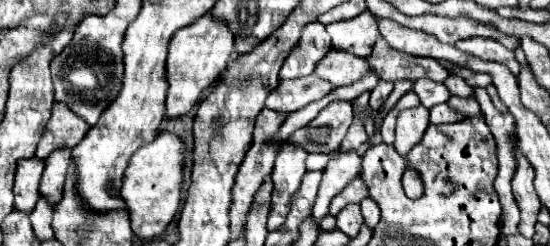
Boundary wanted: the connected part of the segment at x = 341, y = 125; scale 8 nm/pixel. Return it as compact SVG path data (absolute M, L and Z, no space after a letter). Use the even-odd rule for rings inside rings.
M332 102L326 106L308 126L300 128L290 136L290 142L300 144L306 152L332 154L340 148L350 124L352 124L352 102Z

